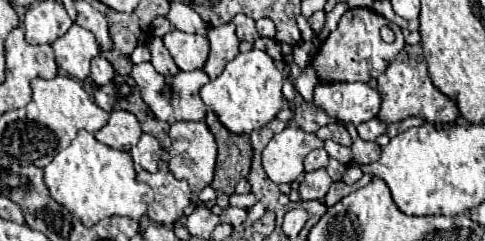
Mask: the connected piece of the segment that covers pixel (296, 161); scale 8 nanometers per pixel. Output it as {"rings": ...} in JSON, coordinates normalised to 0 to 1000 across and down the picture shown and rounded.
{"rings":[[[594,519],[544,610],[540,693],[565,759],[602,759],[627,718],[627,651],[664,602],[668,593],[647,552],[631,552],[610,519]]]}

